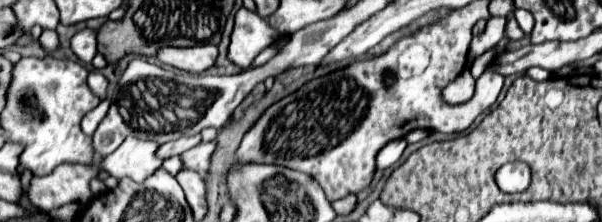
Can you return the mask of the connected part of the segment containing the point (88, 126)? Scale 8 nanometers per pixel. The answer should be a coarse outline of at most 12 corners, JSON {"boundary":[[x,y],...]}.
{"boundary":[[103,99],[83,117],[81,129],[93,135],[97,125],[107,115],[111,101]]}

